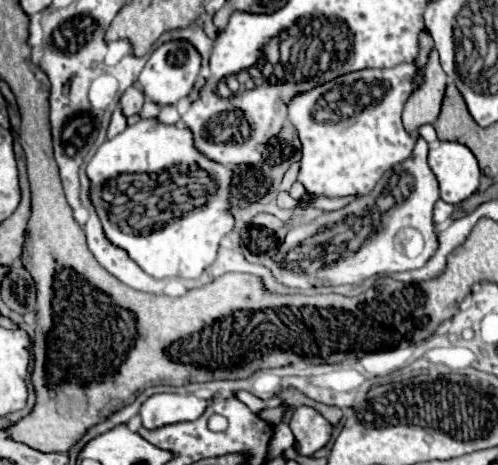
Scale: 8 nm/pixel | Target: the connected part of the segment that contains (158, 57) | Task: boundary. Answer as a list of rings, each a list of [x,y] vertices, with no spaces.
[[[170,40],[160,44],[148,58],[144,70],[140,72],[138,84],[142,88],[142,92],[158,102],[160,106],[164,104],[176,104],[180,98],[188,96],[196,78],[200,72],[200,54],[198,50],[188,42],[188,40]]]

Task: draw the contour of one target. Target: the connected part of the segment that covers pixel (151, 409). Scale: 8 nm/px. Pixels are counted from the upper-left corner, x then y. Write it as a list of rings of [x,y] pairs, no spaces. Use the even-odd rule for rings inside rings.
[[[154,394],[148,398],[140,408],[142,428],[156,430],[166,424],[188,422],[202,416],[206,410],[208,400],[196,396],[182,396],[182,394]]]

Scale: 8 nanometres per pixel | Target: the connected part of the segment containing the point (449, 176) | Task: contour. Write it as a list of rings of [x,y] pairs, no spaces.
[[[440,142],[436,148],[430,148],[428,164],[438,178],[444,202],[460,204],[478,190],[482,174],[474,154],[464,144]]]

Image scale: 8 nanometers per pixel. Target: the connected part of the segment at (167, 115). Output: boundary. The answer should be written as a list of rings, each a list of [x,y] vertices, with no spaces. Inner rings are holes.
[[[164,106],[160,116],[158,116],[158,120],[164,122],[164,124],[176,124],[180,120],[180,114],[178,114],[176,106]]]

